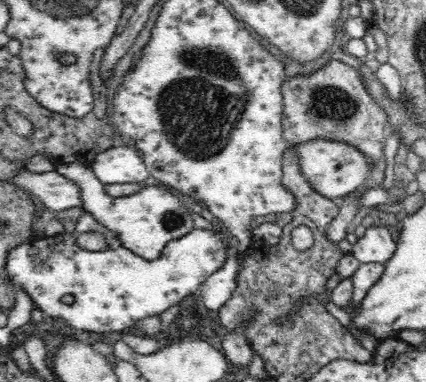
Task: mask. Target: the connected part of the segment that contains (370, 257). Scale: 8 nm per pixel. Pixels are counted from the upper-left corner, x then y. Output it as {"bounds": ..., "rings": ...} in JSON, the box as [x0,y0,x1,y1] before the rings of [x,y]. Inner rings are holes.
{"bounds":[351,224,396,264],"rings":[[[380,224],[367,227],[363,236],[352,246],[351,255],[360,263],[384,264],[392,257],[396,249],[396,243],[391,238],[391,234]]]}

